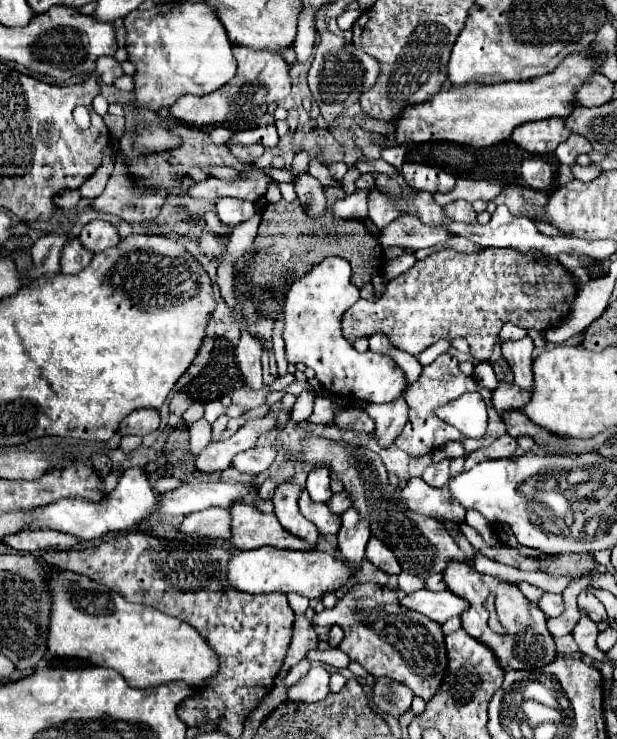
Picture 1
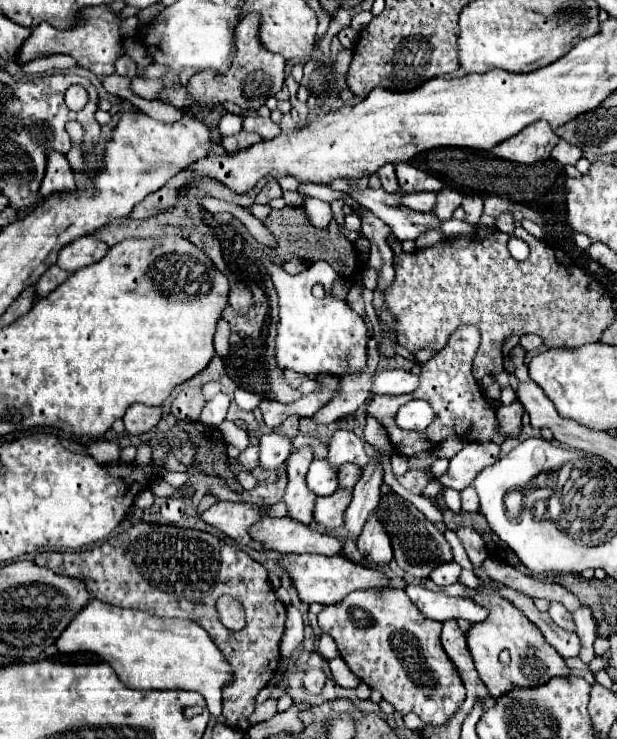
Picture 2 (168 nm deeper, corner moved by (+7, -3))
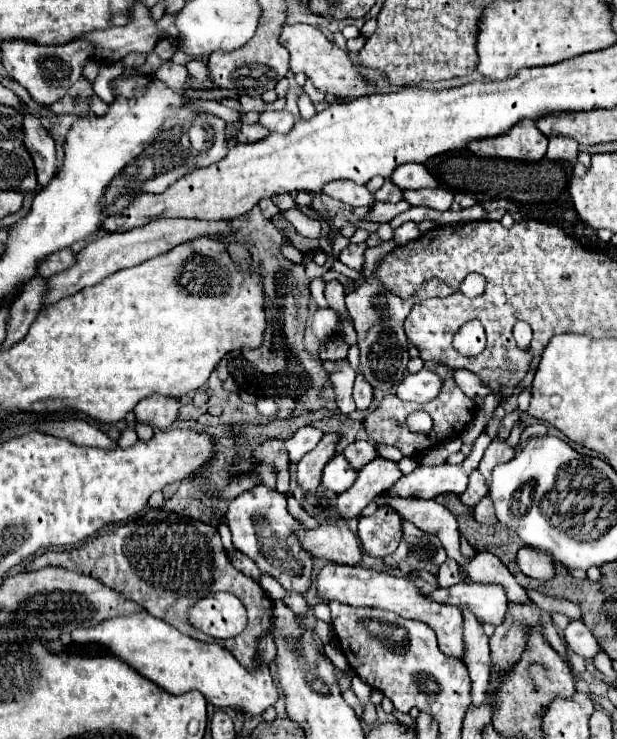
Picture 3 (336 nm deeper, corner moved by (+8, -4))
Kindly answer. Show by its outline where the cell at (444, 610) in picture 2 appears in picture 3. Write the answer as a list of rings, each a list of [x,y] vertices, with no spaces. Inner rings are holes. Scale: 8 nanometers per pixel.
[[[458,583],[454,587],[438,587],[430,595],[432,601],[454,605],[460,611],[468,609],[476,615],[478,621],[500,625],[504,621],[504,613],[508,607],[506,593],[500,585],[484,585],[484,583]]]

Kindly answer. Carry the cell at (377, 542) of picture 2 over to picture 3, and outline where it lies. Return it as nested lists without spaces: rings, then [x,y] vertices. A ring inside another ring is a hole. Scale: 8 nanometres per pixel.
[[[382,505],[374,515],[358,519],[358,535],[370,557],[392,555],[402,539],[400,515],[392,507]]]

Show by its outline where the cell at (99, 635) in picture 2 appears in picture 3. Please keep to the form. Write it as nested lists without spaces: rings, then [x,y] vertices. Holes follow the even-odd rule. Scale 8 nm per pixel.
[[[148,611],[110,617],[108,621],[100,621],[100,625],[94,625],[92,629],[76,629],[76,631],[72,631],[72,641],[74,643],[100,643],[100,645],[106,645],[112,651],[112,655],[116,655],[126,665],[130,665],[134,671],[138,671],[142,677],[146,677],[148,681],[152,679],[158,687],[162,687],[164,691],[168,691],[172,695],[180,695],[184,691],[194,691],[196,689],[214,707],[242,709],[246,715],[258,715],[258,713],[266,711],[270,705],[276,703],[276,687],[272,683],[268,665],[262,663],[262,667],[258,665],[258,669],[254,669],[250,673],[248,669],[244,669],[234,659],[234,655],[228,649],[220,647],[218,643],[204,643],[204,641],[192,639],[192,637],[180,633],[176,627],[168,625],[166,621],[160,621],[160,619],[152,617]]]

